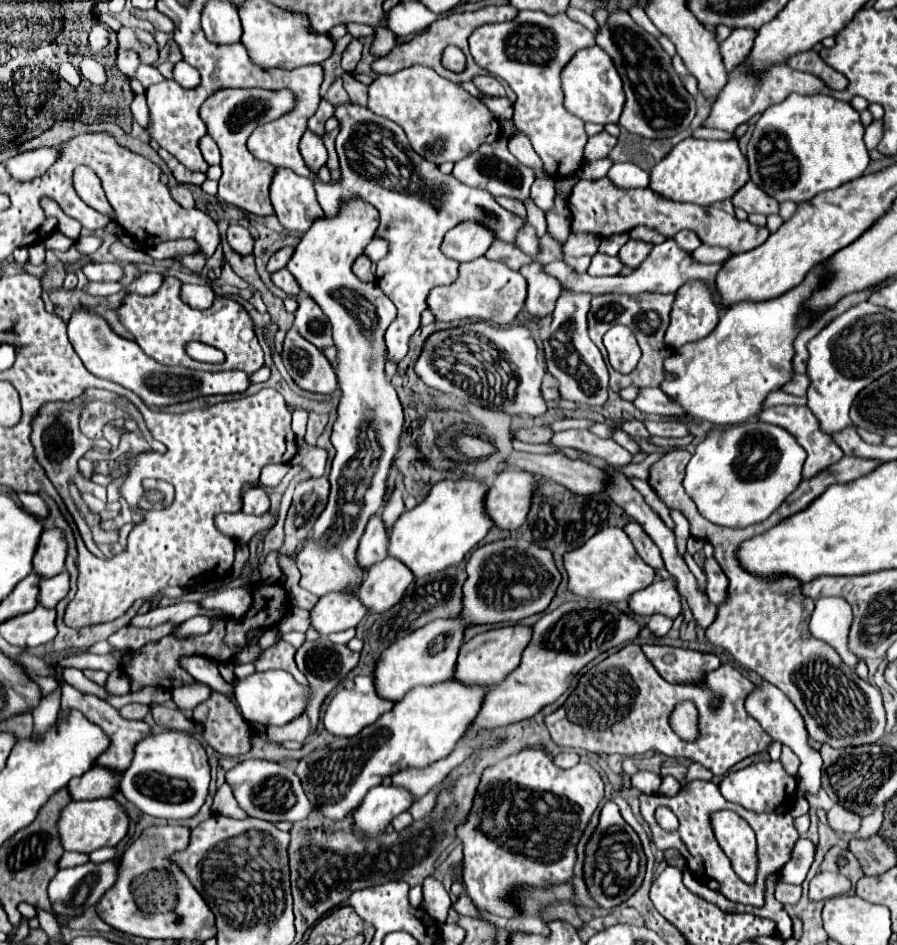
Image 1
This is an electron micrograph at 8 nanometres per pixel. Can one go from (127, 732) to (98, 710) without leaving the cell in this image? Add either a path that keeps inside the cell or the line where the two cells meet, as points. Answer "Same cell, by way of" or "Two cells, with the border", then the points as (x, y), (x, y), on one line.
Same cell, by way of (125, 729)

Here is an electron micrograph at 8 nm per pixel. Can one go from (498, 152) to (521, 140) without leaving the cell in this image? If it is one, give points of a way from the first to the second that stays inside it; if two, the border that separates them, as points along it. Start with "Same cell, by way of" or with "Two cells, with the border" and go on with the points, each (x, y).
Two cells, with the border (507, 140), (509, 151), (517, 158), (519, 163), (522, 163), (525, 167), (530, 167), (534, 171), (536, 178)

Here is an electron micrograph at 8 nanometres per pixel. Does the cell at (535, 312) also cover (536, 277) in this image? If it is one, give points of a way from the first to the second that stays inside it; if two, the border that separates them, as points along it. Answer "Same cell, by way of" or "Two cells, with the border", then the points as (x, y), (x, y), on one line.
Same cell, by way of (534, 295)

